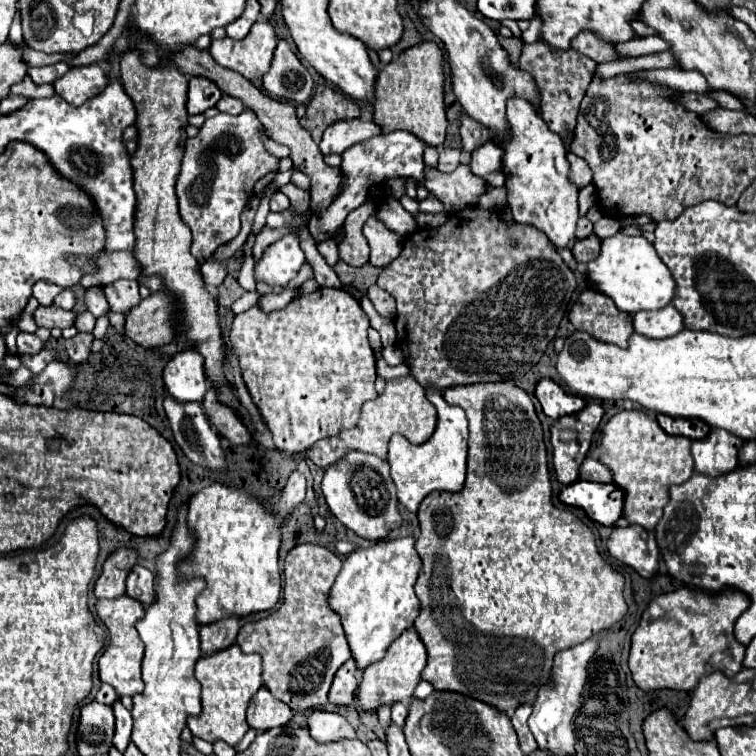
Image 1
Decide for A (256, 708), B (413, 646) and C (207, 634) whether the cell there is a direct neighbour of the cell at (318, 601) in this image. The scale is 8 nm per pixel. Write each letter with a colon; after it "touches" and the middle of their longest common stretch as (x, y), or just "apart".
A: touches (278, 698)
B: apart
C: touches (238, 630)

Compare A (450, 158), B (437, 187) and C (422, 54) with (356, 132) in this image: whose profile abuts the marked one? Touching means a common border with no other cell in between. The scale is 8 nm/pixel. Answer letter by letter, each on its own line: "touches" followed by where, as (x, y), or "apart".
A: apart
B: apart
C: touches (378, 124)

